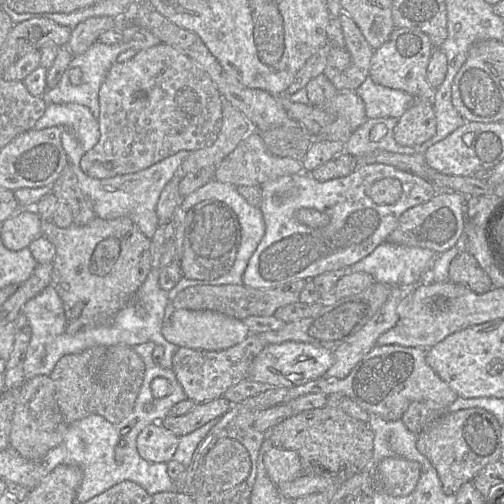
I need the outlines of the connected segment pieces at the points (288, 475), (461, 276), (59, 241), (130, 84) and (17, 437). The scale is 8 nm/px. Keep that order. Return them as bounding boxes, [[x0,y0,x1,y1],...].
[[263,447,303,486],[449,250,493,294],[41,216,151,335],[80,43,223,179],[10,375,69,461]]

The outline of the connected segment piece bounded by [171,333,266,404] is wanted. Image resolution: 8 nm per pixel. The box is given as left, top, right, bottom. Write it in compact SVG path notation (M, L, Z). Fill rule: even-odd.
M250 333L245 340L228 349L201 351L179 347L173 356L171 369L181 384L187 399L204 403L218 399L231 387L248 378L257 355L266 347L258 334Z

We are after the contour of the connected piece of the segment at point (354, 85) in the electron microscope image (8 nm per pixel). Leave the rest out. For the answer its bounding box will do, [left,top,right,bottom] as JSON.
[331,12,374,91]

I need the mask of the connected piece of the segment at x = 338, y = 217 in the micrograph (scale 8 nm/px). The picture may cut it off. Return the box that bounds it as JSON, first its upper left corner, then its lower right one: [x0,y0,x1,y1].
[242,163,439,289]

